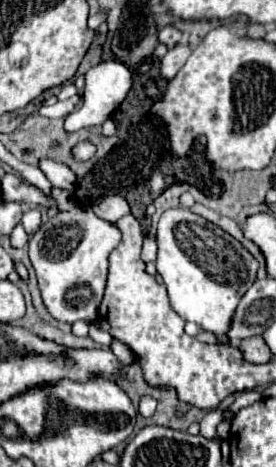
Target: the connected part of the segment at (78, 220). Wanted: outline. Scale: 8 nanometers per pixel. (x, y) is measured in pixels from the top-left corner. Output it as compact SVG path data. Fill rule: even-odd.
M74 207L72 211L58 213L28 241L28 255L36 271L42 301L48 313L62 323L94 323L106 287L108 255L118 245L120 233L112 223L98 219L92 209Z

